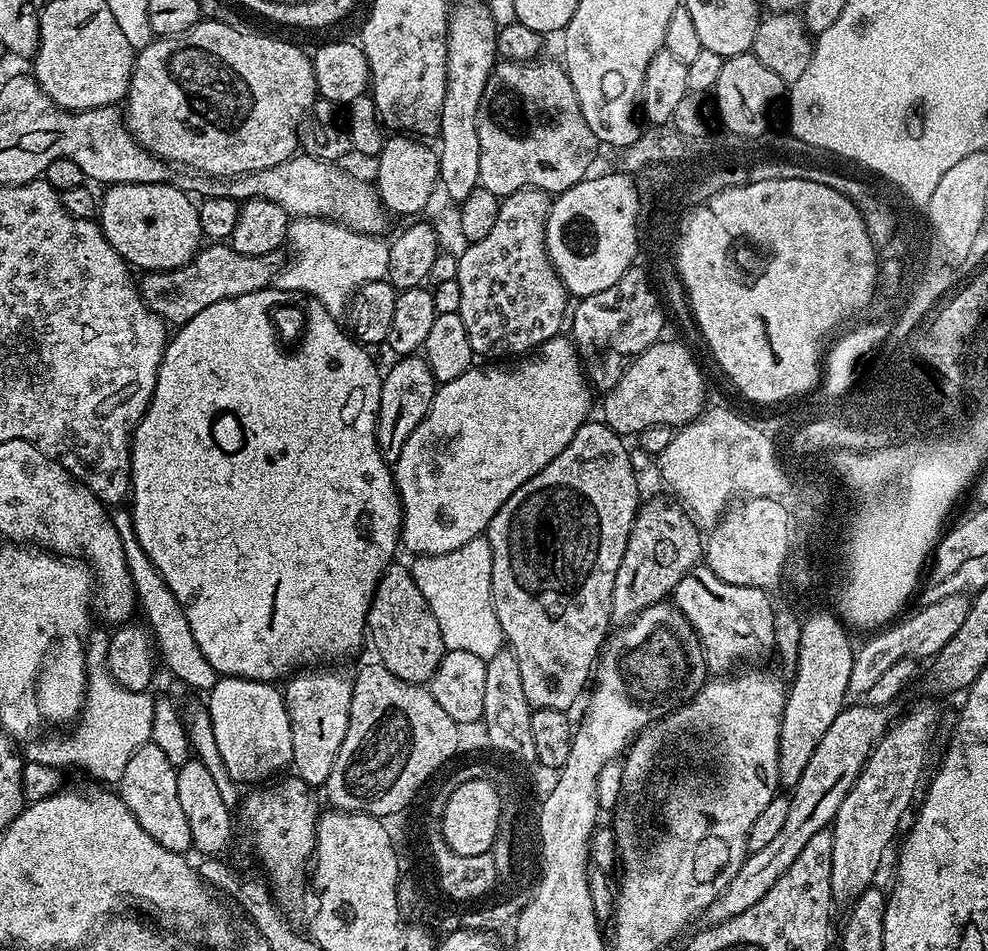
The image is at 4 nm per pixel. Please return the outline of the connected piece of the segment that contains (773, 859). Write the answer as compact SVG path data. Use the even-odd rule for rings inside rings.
M856 702L853 706L845 706L834 718L830 730L822 734L822 742L818 742L818 750L810 754L810 762L806 762L806 770L802 770L802 778L798 778L795 788L790 792L790 815L779 834L762 850L749 852L744 865L730 880L730 886L704 911L702 920L705 925L721 924L738 914L743 914L760 901L766 890L790 870L794 858L802 854L806 842L814 838L814 834L825 831L831 825L832 819L838 814L838 806L842 806L842 798L850 794L850 786L858 778L862 766L867 762L873 746L884 736L892 722L890 710L887 707L872 707L864 702Z

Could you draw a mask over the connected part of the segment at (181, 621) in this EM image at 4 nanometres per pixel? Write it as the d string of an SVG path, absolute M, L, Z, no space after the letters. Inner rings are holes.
M164 579L160 584L134 584L134 588L141 613L146 614L149 627L156 631L157 641L159 643L162 641L165 666L182 683L197 688L202 694L208 694L217 682L218 673L214 670L214 666L210 666L210 662L206 662L206 658L198 650L198 644L194 642L189 623L186 622L185 612L177 598L175 598L173 591L166 586Z

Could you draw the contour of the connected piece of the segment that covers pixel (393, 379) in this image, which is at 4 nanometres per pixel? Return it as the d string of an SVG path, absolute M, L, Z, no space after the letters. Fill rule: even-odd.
M413 354L395 362L397 364L389 372L385 371L380 381L380 413L376 419L376 441L384 459L389 462L396 461L398 454L402 454L406 438L414 434L414 426L418 426L426 410L430 410L430 402L438 387L423 355Z

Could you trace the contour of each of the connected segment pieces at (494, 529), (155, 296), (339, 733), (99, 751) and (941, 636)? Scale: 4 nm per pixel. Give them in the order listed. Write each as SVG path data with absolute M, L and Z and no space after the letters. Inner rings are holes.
M589 419L576 431L574 438L570 438L570 446L566 446L566 450L562 450L562 454L558 454L554 462L542 466L542 470L538 470L538 474L534 474L530 482L518 486L518 490L514 490L514 494L506 498L502 510L494 514L488 527L486 538L492 551L492 605L498 614L498 622L504 631L507 647L511 648L518 660L526 701L533 710L538 708L563 712L572 710L576 699L583 694L584 687L585 692L589 687L598 664L598 657L610 635L614 578L618 575L618 566L622 566L622 554L626 554L626 542L630 538L630 530L634 526L636 514L642 503L640 484L636 481L635 470L632 469L632 456L624 444L627 444L625 437L619 436L609 424L604 423L603 419Z
M212 242L201 247L192 260L180 268L169 272L144 272L138 280L140 296L144 299L144 305L154 314L158 314L161 320L169 325L179 326L214 302L238 298L242 294L269 287L286 263L284 255L283 251L278 251L243 256L227 243Z
M320 670L295 673L283 685L282 693L293 738L291 767L294 775L307 784L324 786L330 778L330 770L334 770L334 758L338 758L338 750L342 750L342 738L346 738L353 677L343 676L340 672L316 671Z
M89 631L84 649L88 667L84 711L75 721L69 736L52 736L49 740L36 742L41 744L33 743L30 760L34 764L54 766L61 770L81 768L96 779L93 781L116 786L122 778L122 770L126 770L126 762L130 762L134 752L152 739L155 706L148 692L128 692L112 677L108 669L109 633L96 631Z
M967 595L951 596L944 598L934 604L925 604L917 607L917 612L913 616L897 619L879 629L875 634L869 635L868 641L864 645L857 647L854 660L854 667L850 672L850 684L848 686L848 695L852 698L860 698L866 695L870 687L885 674L886 671L896 662L902 659L911 660L926 656L926 658L936 657L958 634L958 626L966 622L966 614L970 607L970 600Z

